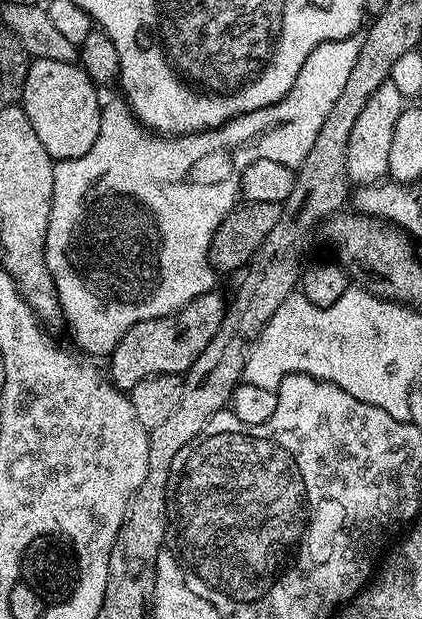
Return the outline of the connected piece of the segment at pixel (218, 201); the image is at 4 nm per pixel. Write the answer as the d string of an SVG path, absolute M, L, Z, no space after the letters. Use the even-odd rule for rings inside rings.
M360 34L348 35L346 39L336 39L319 45L309 54L307 61L303 61L303 69L299 69L299 77L295 77L291 89L278 103L272 103L263 109L248 111L246 115L240 115L227 121L222 127L214 127L211 131L198 131L196 135L158 137L156 134L150 133L137 122L133 112L129 110L128 103L121 97L111 100L110 103L106 102L102 106L99 137L95 137L95 145L91 145L91 149L87 149L87 153L83 153L83 157L59 159L53 164L55 185L51 197L51 217L47 225L47 245L45 246L47 269L51 269L51 277L55 281L64 322L69 322L69 331L86 356L108 357L112 355L115 345L119 345L123 333L127 333L127 329L131 329L131 325L155 317L173 315L195 297L205 295L218 286L216 283L219 275L213 262L209 259L211 241L214 233L219 229L219 225L229 216L230 211L238 206L241 174L245 172L245 167L260 159L279 161L294 169L300 167L301 162L307 157L307 153L311 153L311 145L315 145L315 136L319 134L319 129L323 129L323 121L327 121L327 113L331 113L331 105L335 105L339 93L343 93L343 85L347 85L347 77L351 77L351 69L355 66L356 59L359 58L359 49L363 49L363 38Z

